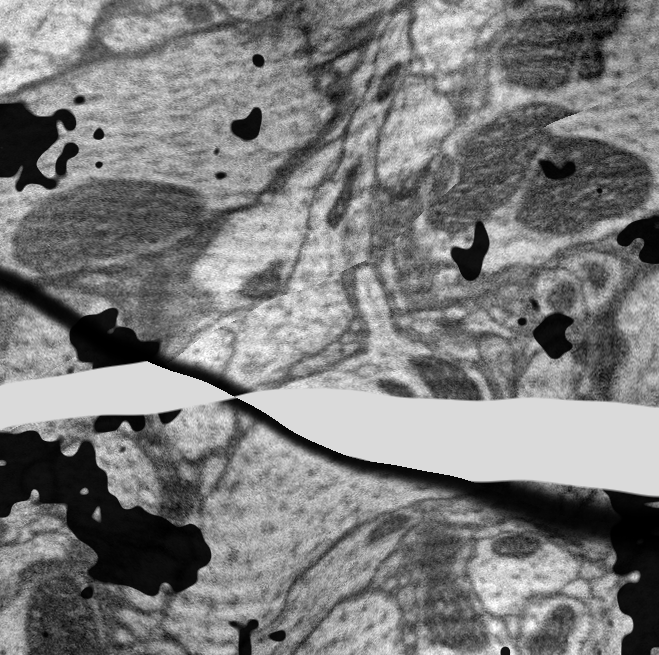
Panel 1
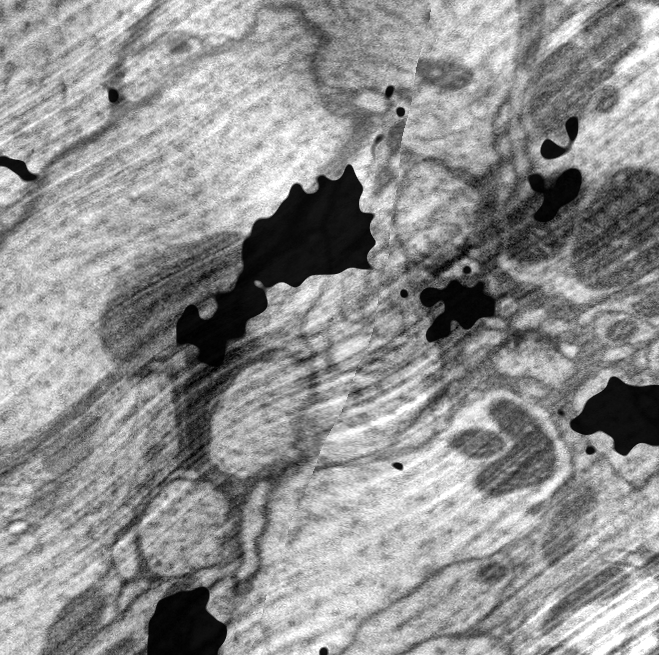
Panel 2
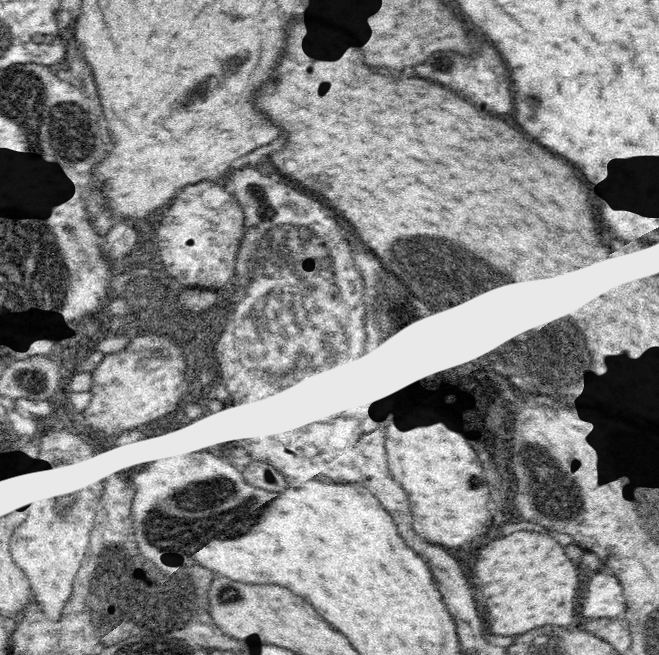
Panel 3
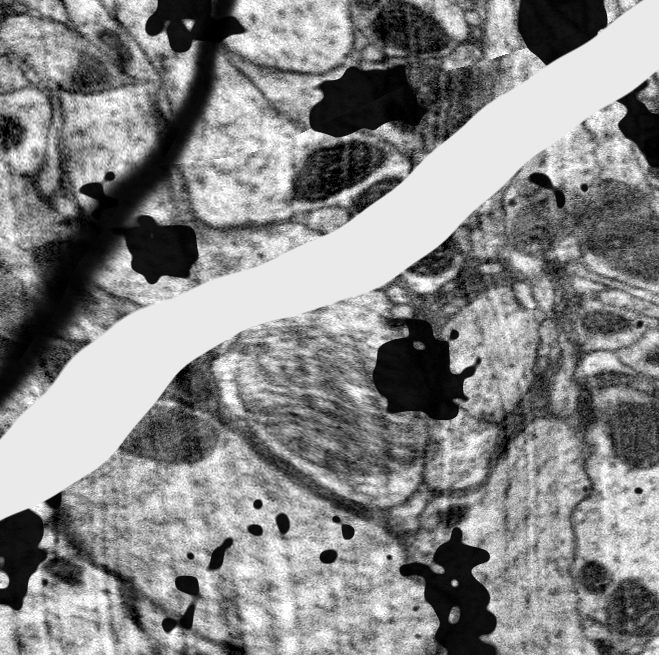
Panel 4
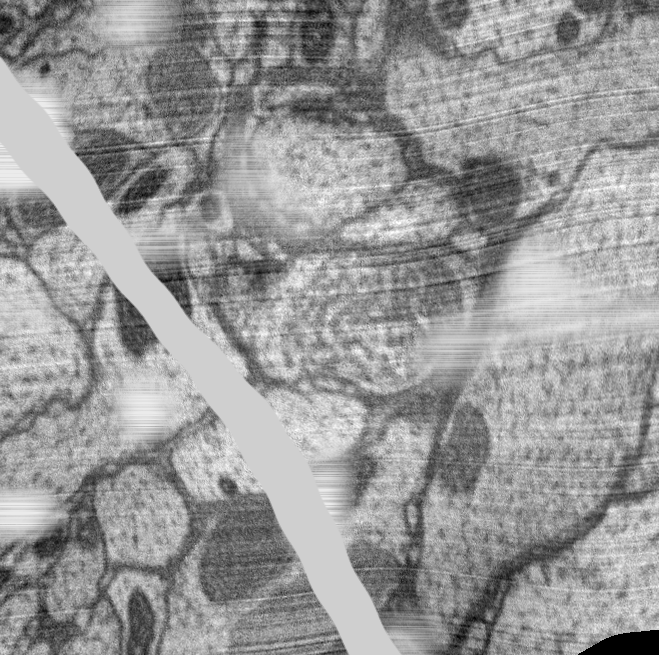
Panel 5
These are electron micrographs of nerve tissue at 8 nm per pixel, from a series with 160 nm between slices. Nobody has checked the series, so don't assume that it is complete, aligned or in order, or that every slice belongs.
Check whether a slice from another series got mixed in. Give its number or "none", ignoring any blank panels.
none

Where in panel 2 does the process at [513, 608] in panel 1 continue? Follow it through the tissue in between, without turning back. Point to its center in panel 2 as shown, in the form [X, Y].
[594, 611]

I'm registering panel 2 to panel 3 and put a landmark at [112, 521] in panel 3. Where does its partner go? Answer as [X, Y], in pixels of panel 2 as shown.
[561, 450]

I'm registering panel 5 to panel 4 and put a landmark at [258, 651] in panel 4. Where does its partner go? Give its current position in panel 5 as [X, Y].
[643, 362]

